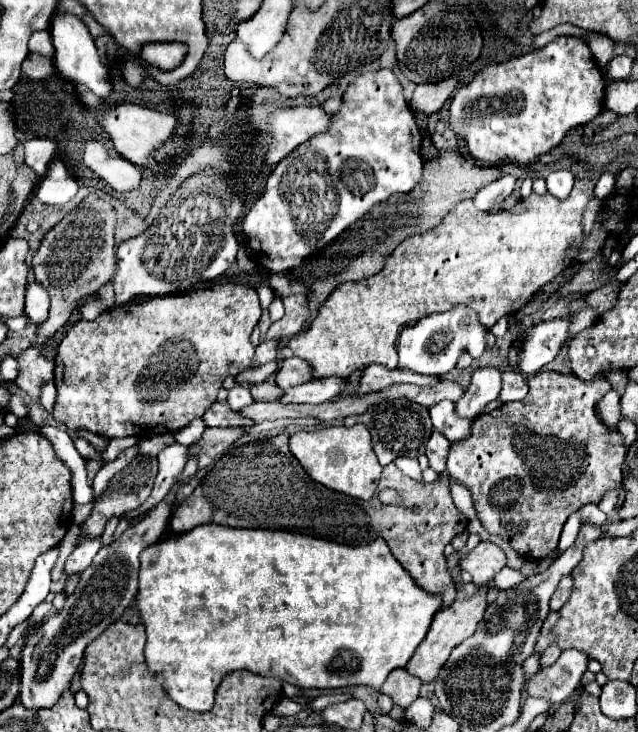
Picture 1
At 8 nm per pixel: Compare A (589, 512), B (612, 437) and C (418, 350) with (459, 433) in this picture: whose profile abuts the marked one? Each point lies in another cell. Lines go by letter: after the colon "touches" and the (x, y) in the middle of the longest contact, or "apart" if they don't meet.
A: apart
B: touches (467, 437)
C: apart

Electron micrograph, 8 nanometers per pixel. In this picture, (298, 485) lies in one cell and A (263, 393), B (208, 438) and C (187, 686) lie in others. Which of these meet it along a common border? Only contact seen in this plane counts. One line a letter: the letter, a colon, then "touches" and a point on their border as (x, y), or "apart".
A: apart
B: touches (217, 457)
C: touches (327, 540)

